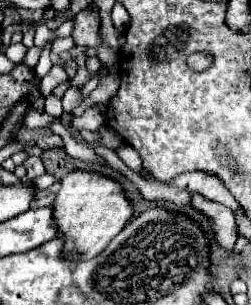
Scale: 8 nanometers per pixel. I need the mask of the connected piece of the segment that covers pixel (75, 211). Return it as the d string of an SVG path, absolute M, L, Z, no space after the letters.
M75 169L61 179L61 189L55 197L53 211L59 233L65 235L65 257L69 257L69 249L73 249L79 253L79 259L91 259L99 255L127 225L133 215L133 203L127 199L125 189L117 179L95 171Z

